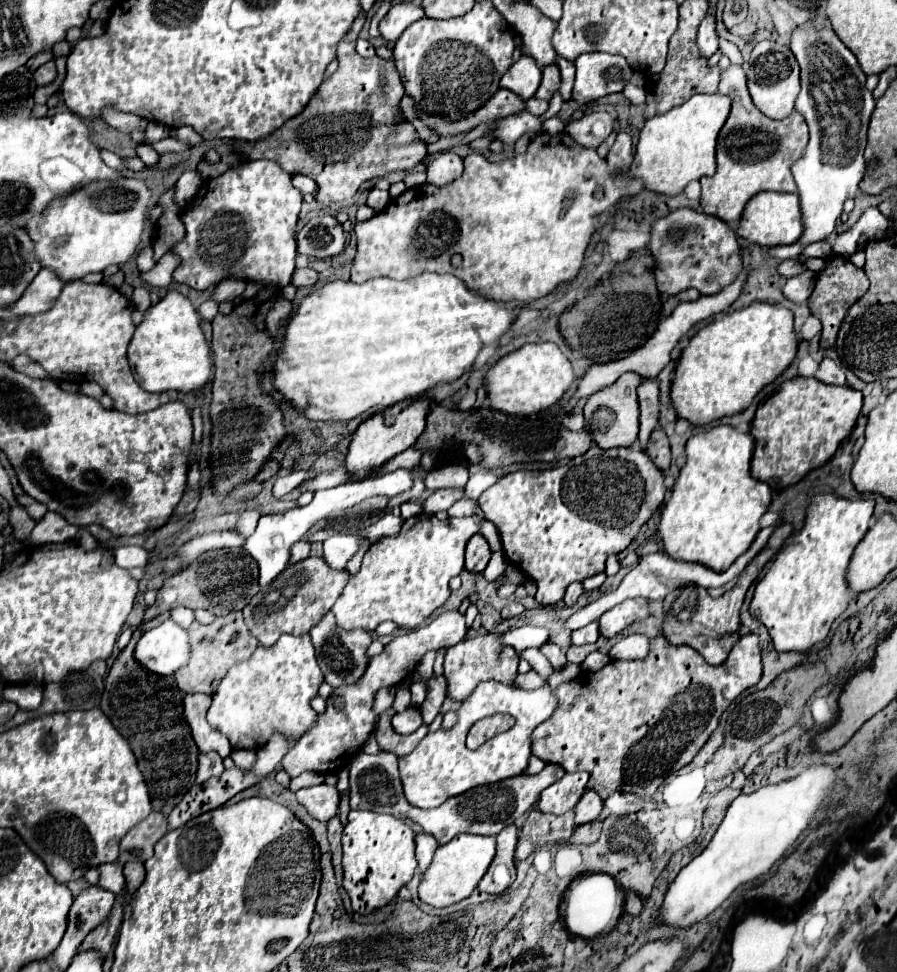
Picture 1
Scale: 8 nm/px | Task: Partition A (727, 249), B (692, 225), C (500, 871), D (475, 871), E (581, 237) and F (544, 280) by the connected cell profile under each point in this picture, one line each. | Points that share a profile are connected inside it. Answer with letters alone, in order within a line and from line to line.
A B
C
D
E F

